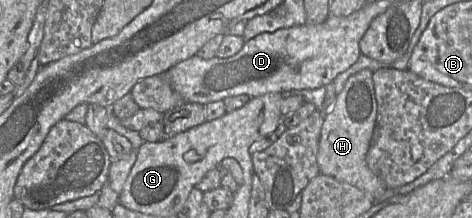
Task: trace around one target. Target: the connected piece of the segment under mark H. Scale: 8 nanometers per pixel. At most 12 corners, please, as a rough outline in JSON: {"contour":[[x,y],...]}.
{"contour":[[373,71],[347,80],[324,115],[320,174],[377,201],[388,187],[366,154],[377,114]]}

